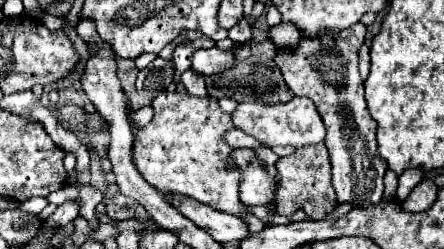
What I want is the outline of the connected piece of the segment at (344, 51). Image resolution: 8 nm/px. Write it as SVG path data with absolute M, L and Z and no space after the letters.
M357 22L355 26L339 32L339 36L321 38L301 38L297 50L279 50L275 56L287 86L291 86L295 96L307 96L315 102L325 128L325 146L331 156L333 188L337 192L339 204L351 206L373 206L383 198L383 176L385 162L377 154L375 120L369 116L363 96L363 80L357 70L359 48L365 40L365 26Z

